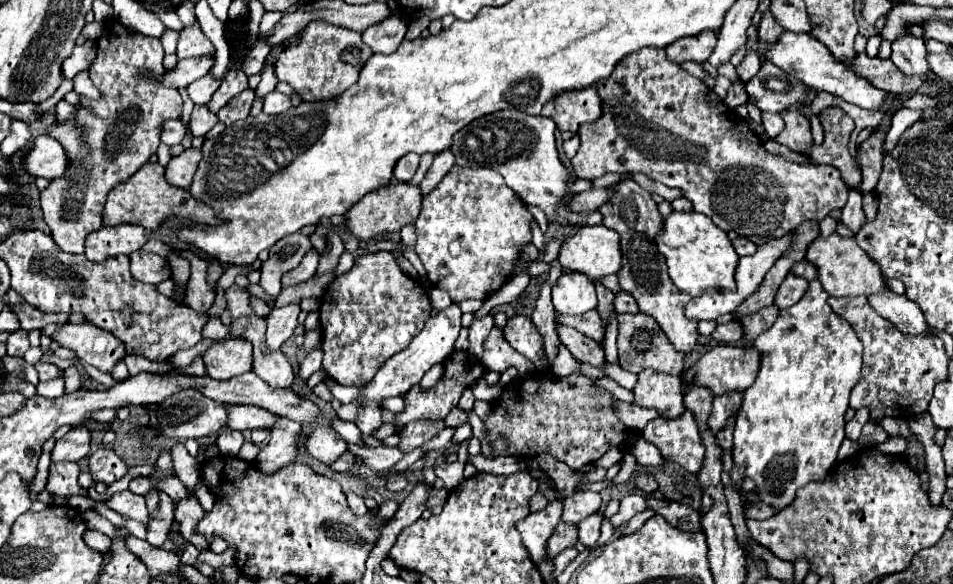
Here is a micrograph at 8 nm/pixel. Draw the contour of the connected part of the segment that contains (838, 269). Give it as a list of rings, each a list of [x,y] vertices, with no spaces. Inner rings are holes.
[[[830,234],[828,238],[818,236],[808,244],[806,260],[816,266],[818,280],[830,296],[868,296],[886,290],[880,266],[868,254],[864,254],[860,246],[856,246],[854,238],[842,238],[838,234]]]

